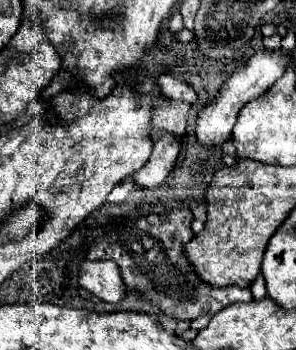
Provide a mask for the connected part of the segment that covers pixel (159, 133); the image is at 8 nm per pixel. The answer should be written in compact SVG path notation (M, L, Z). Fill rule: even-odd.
M156 130L150 136L154 140L154 152L150 154L150 160L134 172L132 180L138 188L156 188L160 186L170 170L176 164L176 158L180 154L180 146L176 138L166 130Z

